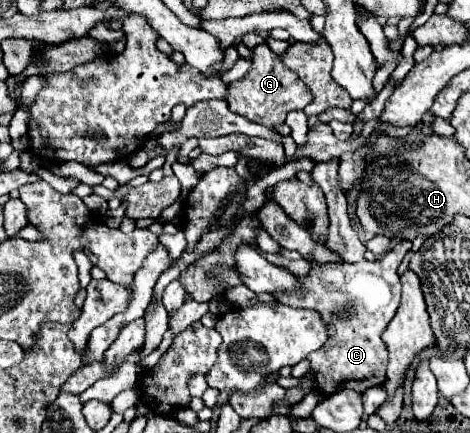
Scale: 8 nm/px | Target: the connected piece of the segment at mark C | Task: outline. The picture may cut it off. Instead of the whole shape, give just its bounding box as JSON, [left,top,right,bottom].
[274,241,410,395]

